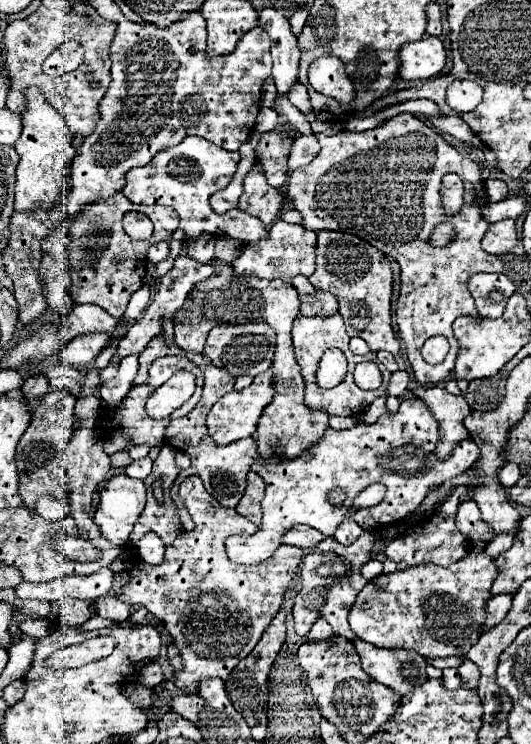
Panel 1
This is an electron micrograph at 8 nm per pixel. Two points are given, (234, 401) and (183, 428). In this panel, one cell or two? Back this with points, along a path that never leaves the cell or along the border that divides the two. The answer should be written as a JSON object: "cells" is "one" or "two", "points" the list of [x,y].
{"cells":"two","points":[[234,389],[232,392],[225,394],[211,408],[209,415],[206,417],[206,427],[209,429],[211,438],[216,442]]}

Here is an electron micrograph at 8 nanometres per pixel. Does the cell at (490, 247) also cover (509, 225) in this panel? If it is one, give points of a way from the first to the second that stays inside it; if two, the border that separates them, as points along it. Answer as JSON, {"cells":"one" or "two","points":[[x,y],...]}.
{"cells":"one","points":[[500,237]]}

